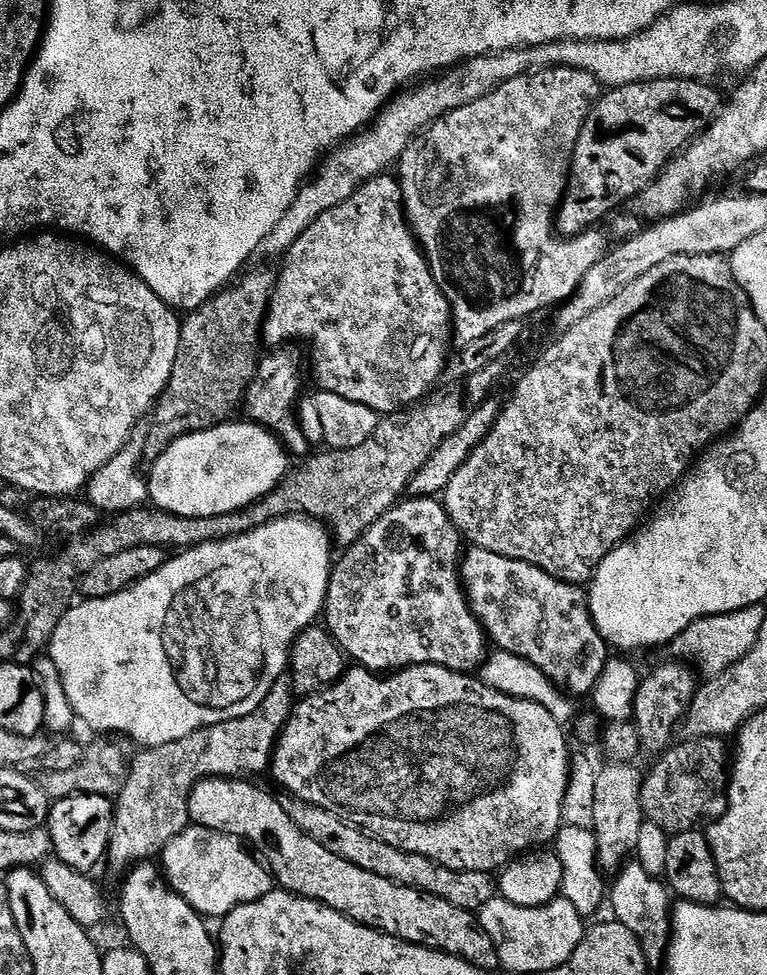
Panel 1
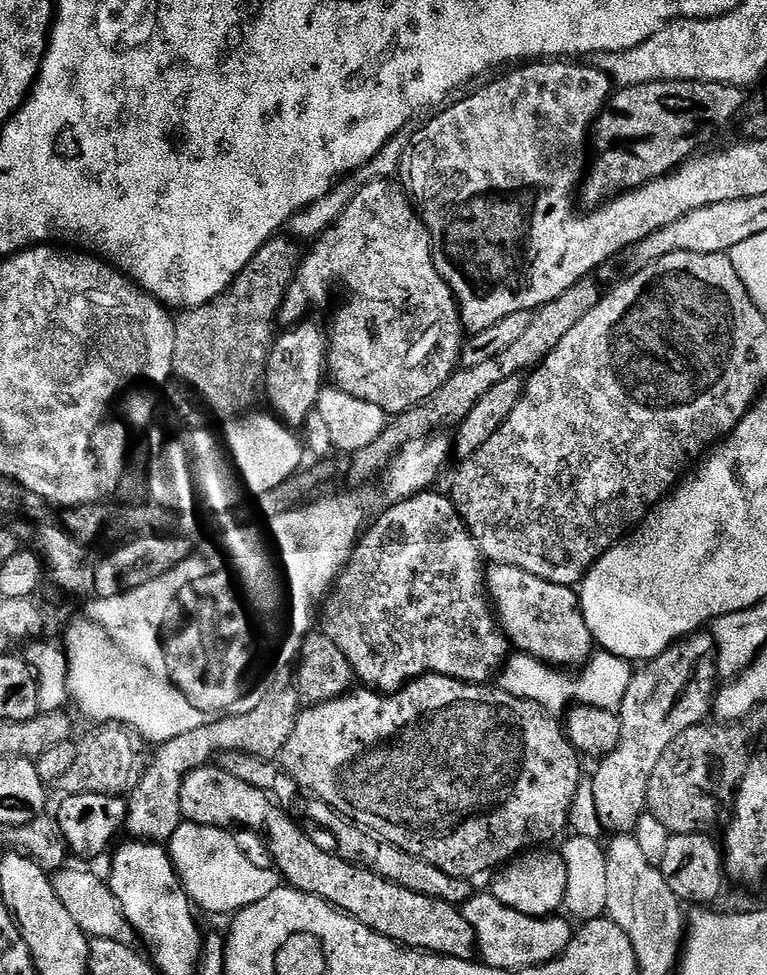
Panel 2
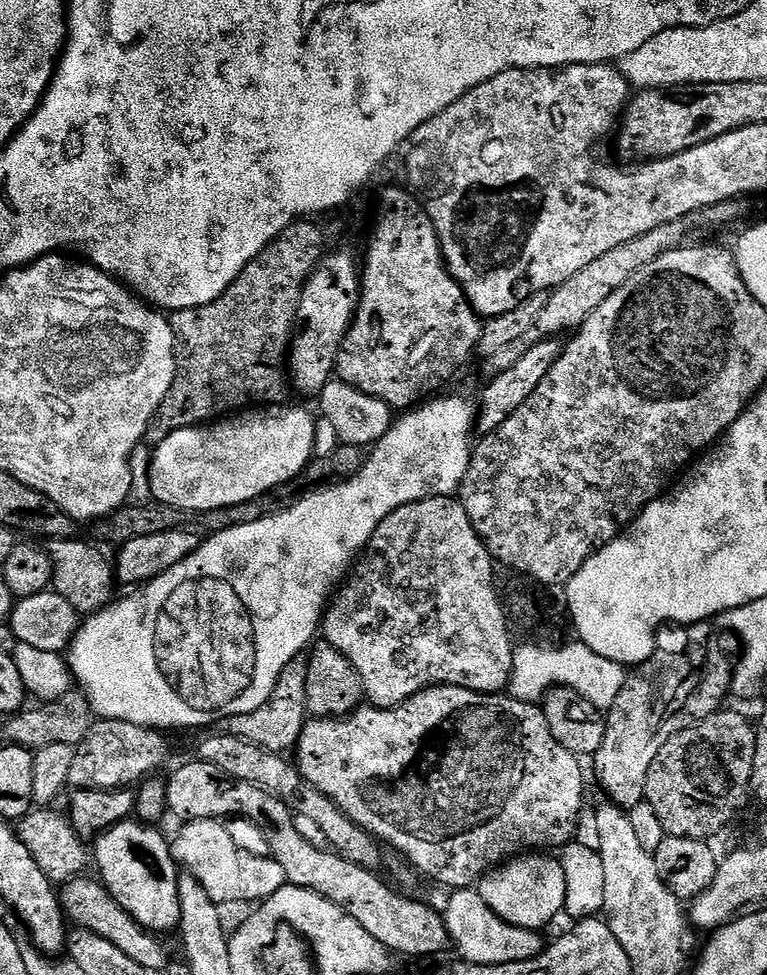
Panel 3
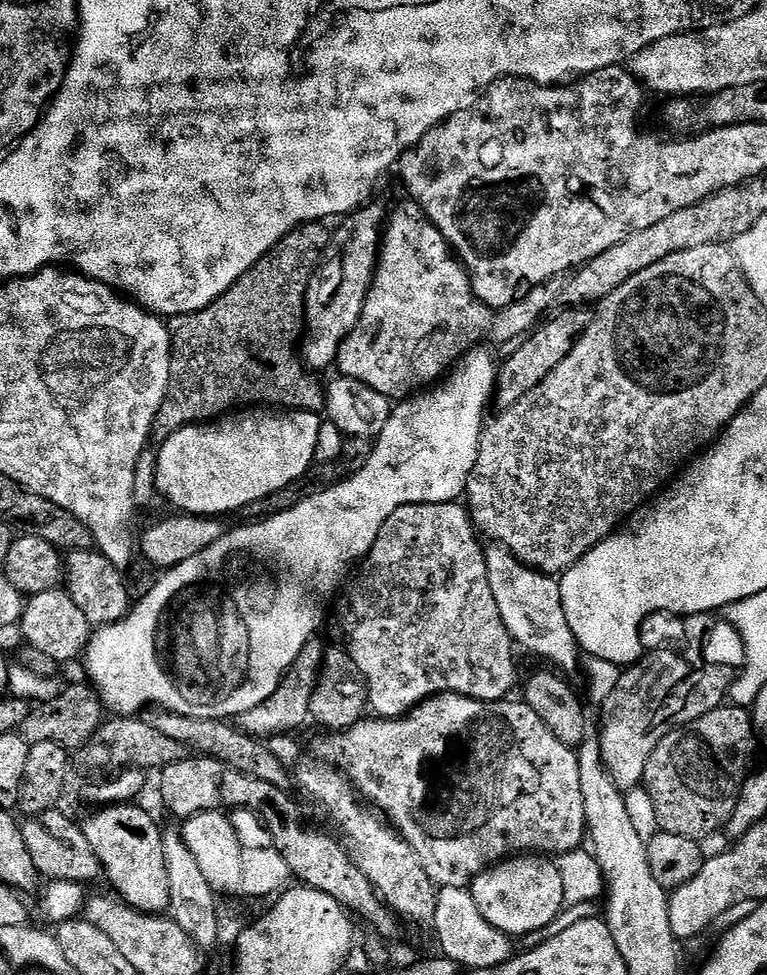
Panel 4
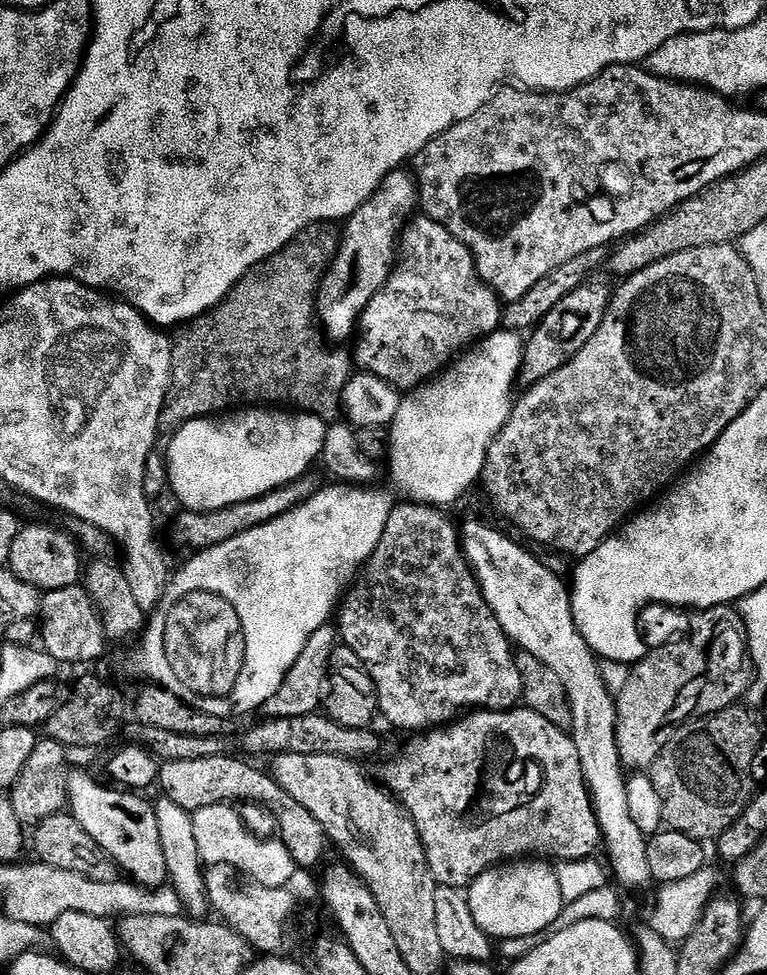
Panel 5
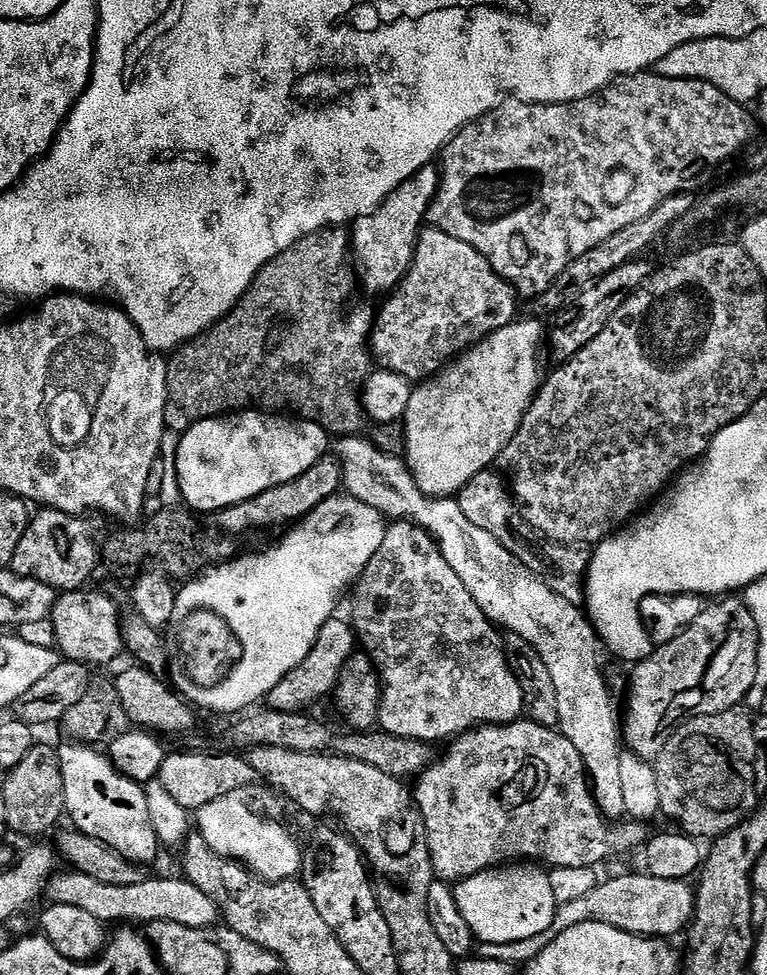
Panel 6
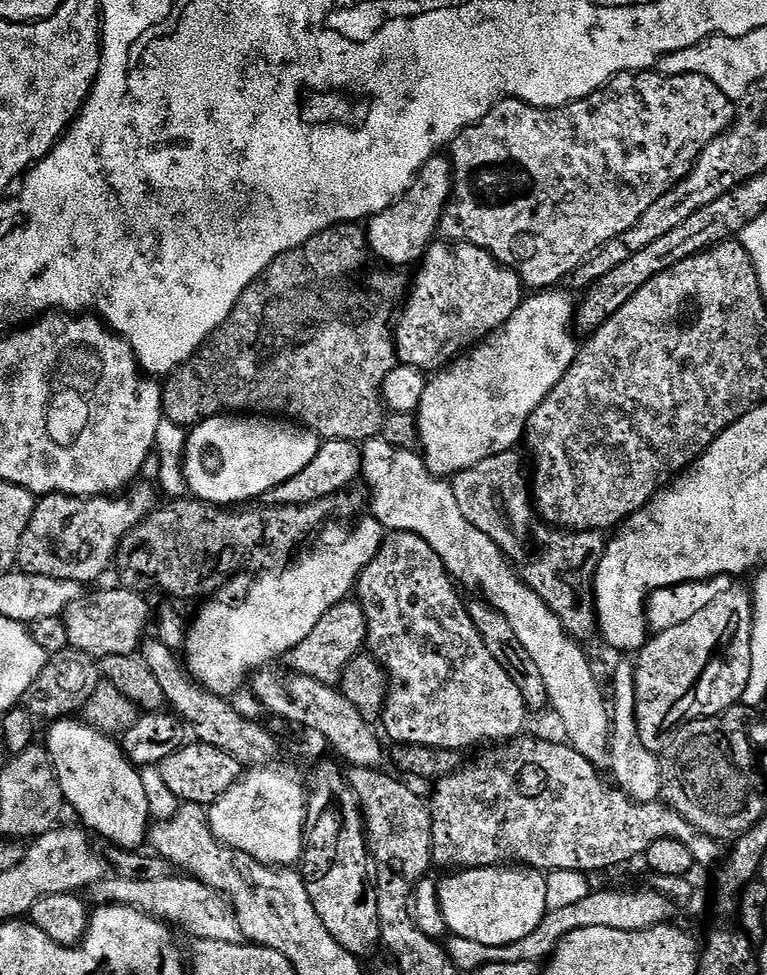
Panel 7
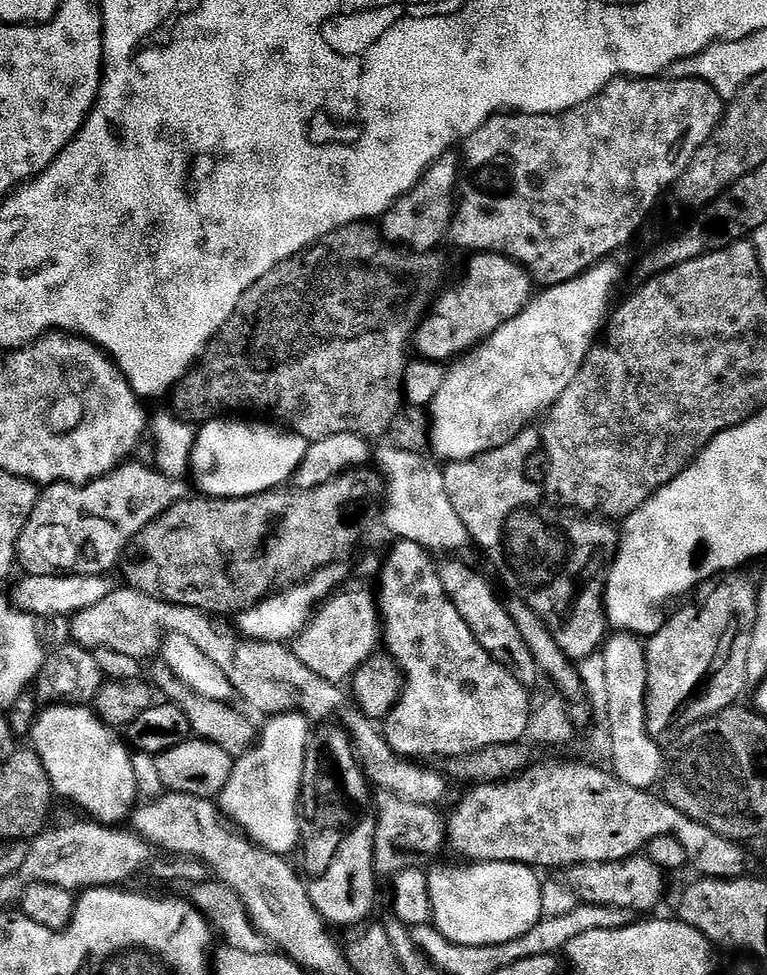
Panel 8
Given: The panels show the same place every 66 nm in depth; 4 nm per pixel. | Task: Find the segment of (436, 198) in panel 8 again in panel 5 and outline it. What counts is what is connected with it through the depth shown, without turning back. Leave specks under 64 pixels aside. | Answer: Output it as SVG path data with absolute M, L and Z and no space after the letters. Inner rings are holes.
M397 170L382 182L382 186L361 208L343 221L340 232L340 249L328 265L320 292L316 296L316 308L326 325L326 336L332 342L351 341L362 317L369 311L376 296L384 291L384 283L392 276L392 269L398 263L398 249L402 244L402 233L409 220L417 215L420 203L420 182L415 171Z

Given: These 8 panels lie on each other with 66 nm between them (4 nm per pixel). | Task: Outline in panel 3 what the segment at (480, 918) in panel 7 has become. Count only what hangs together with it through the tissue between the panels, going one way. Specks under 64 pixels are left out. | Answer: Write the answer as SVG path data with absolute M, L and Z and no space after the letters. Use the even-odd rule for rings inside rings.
M521 854L487 873L479 881L478 890L486 906L506 922L519 928L544 930L556 915L564 912L566 874L555 855Z

